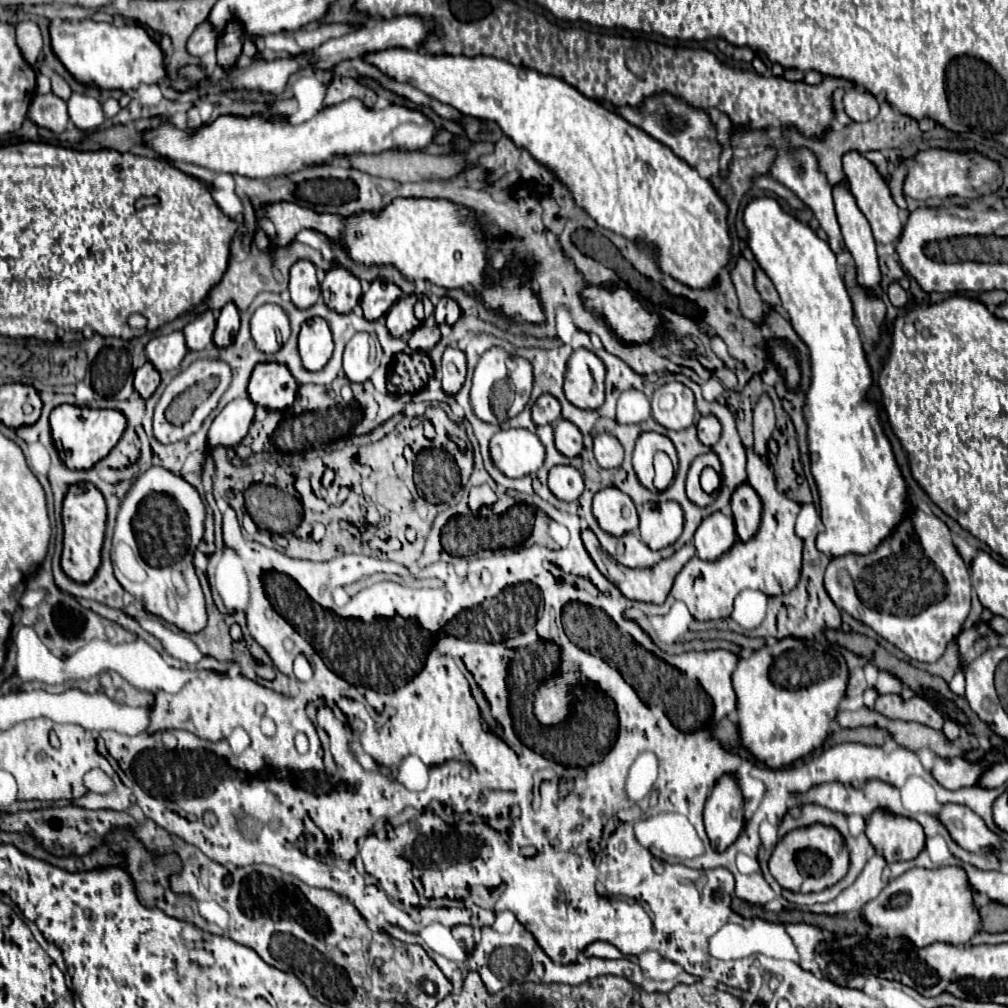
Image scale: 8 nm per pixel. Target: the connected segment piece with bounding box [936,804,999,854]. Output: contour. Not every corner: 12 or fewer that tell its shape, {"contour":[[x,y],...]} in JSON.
{"contour":[[942,804],[936,818],[968,852],[990,854],[999,838],[962,804]]}

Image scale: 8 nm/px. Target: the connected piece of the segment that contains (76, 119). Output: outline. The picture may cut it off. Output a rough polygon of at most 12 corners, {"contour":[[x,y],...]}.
{"contour":[[74,92],[68,116],[82,132],[94,132],[104,122],[100,102]]}

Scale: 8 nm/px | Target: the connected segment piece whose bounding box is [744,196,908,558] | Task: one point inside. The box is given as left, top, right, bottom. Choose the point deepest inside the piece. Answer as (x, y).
(862, 495)

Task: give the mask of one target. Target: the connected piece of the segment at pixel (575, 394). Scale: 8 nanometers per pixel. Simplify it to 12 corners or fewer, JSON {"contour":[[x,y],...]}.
{"contour":[[574,350],[566,364],[566,398],[578,408],[604,402],[606,366]]}

